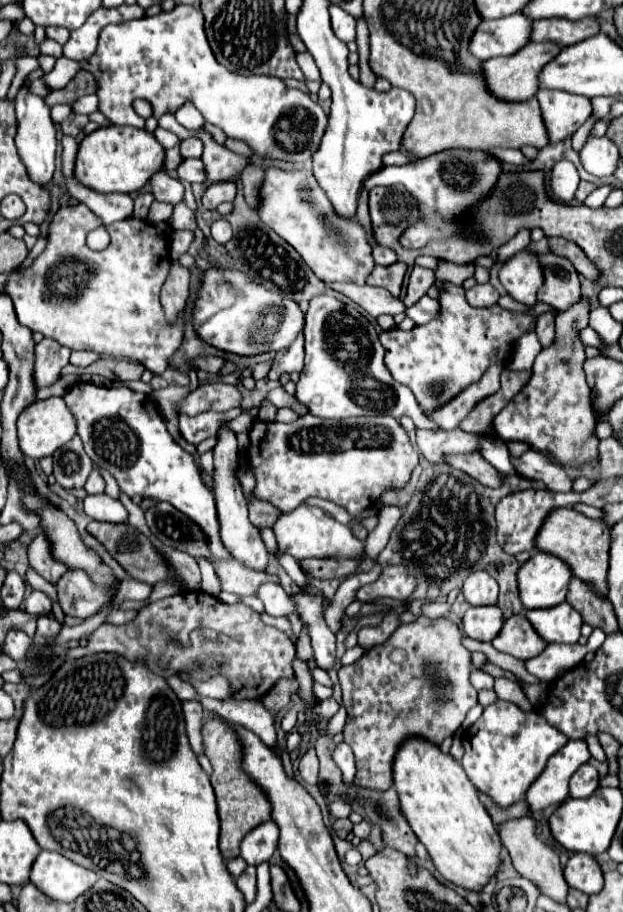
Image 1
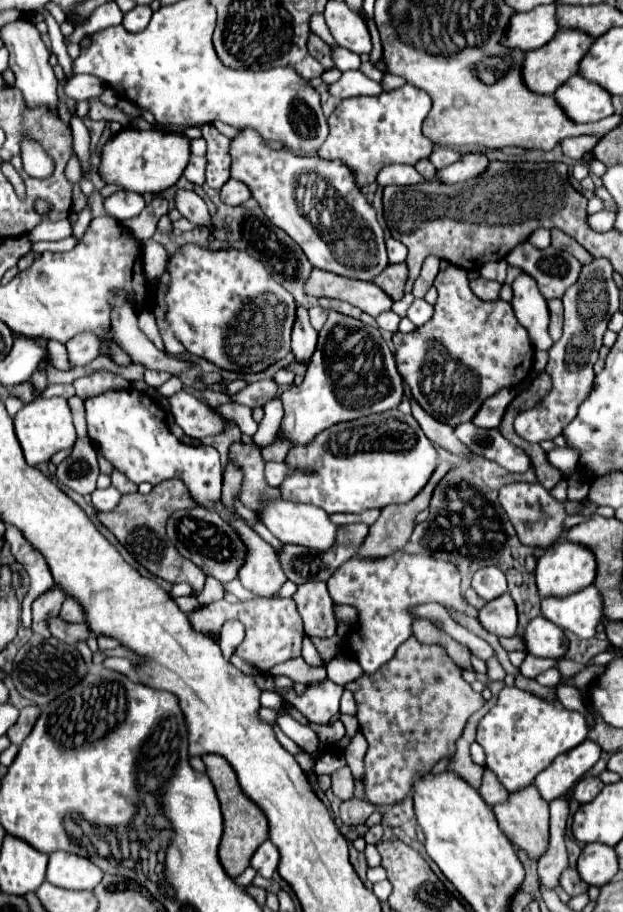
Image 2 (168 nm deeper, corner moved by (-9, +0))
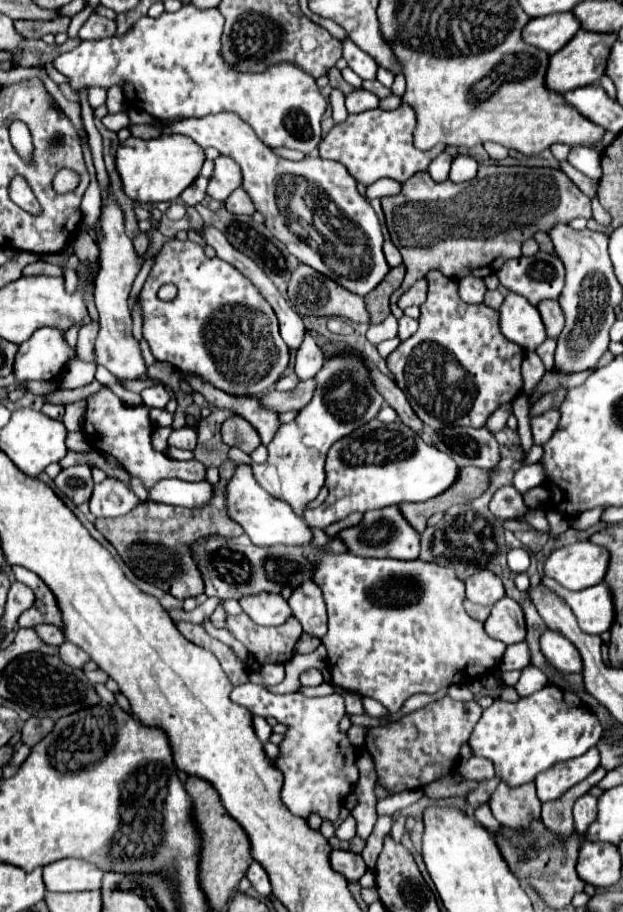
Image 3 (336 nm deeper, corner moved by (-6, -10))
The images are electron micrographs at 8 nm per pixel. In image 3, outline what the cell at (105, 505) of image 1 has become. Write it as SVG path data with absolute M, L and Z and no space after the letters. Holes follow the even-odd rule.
M106 478L102 484L94 486L90 498L90 512L96 518L116 518L130 512L138 504L138 498L122 482Z

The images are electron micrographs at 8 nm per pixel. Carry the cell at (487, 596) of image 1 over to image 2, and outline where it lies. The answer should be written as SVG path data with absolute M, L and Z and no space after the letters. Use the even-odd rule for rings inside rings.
M485 566L485 568L477 570L471 586L485 600L493 600L507 592L505 574L501 570L497 570L497 566Z

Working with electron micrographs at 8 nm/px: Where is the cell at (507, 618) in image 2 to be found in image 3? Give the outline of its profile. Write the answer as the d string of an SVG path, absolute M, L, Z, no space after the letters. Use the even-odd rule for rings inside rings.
M504 596L492 606L492 612L484 622L484 630L488 632L490 638L500 640L508 646L522 642L526 636L526 626L520 606L514 604L512 598Z

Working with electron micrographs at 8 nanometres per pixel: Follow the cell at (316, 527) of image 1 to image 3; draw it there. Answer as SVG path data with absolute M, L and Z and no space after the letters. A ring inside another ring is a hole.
M246 464L236 468L236 472L228 484L228 514L232 520L236 520L244 528L244 532L250 536L250 540L258 546L276 546L276 544L304 546L314 540L310 526L292 512L290 504L286 504L284 500L278 500L278 498L270 496L266 490L262 490L252 476L252 468Z

